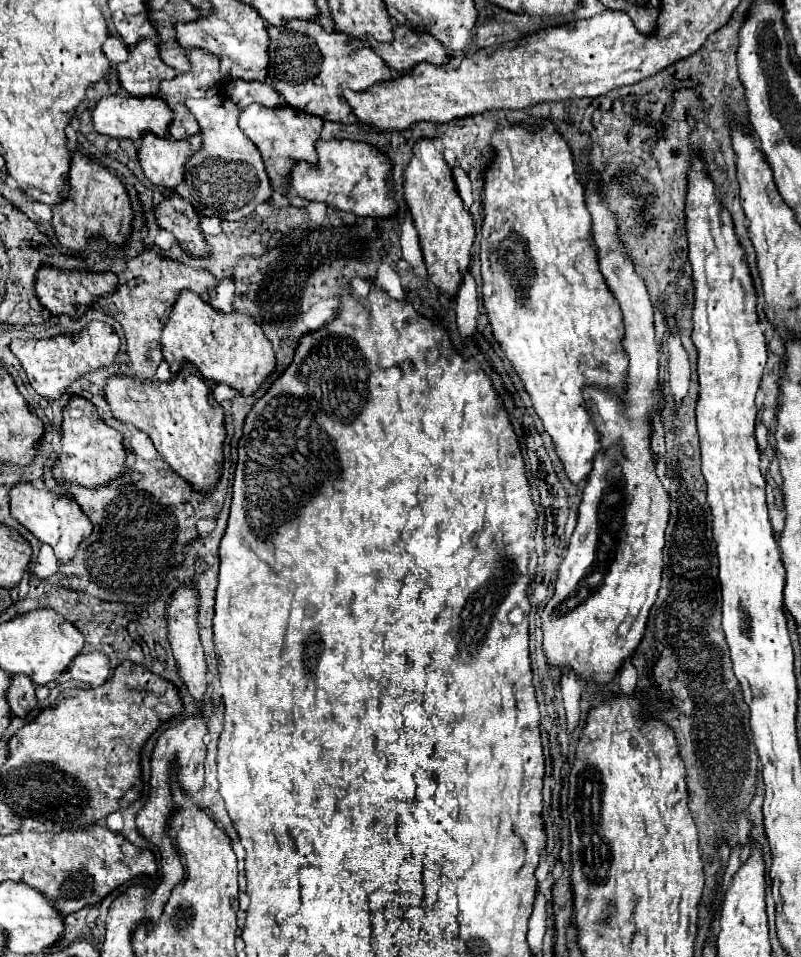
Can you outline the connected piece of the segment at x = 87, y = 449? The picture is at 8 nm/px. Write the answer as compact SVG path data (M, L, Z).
M71 396L67 406L63 408L61 456L57 458L51 472L57 480L79 482L89 488L99 486L103 480L125 472L125 448L121 442L121 434L115 428L107 426L105 420L97 414L95 406L83 396Z

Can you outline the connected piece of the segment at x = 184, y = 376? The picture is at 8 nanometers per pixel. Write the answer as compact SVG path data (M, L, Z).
M189 362L183 364L181 372L175 374L171 380L167 382L147 382L147 380L139 380L133 376L111 376L107 378L105 384L105 400L113 412L113 416L121 422L131 422L135 428L143 430L149 434L149 438L153 440L157 452L163 456L163 460L187 482L191 482L197 490L205 490L211 488L221 474L221 464L223 464L223 440L225 440L225 426L223 426L223 410L221 406L215 402L215 398L211 398L211 388L207 386L205 378L201 378L201 374L197 374L197 368Z

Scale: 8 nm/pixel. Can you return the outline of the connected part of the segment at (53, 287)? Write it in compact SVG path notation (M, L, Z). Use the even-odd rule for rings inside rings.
M43 266L37 272L37 298L43 308L47 308L51 314L69 314L69 316L83 316L87 312L87 306L91 304L93 296L97 294L109 294L117 286L117 276L113 272L87 272L87 270L61 270L55 266Z

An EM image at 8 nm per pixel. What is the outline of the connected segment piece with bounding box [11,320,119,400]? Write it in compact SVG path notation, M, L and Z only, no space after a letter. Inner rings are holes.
M91 320L83 330L75 334L61 334L47 340L13 340L11 352L19 358L31 388L43 396L43 398L61 398L67 392L67 386L73 382L73 378L79 378L81 374L87 374L95 368L103 368L113 364L115 354L119 350L119 336L113 332L113 328L105 322Z

